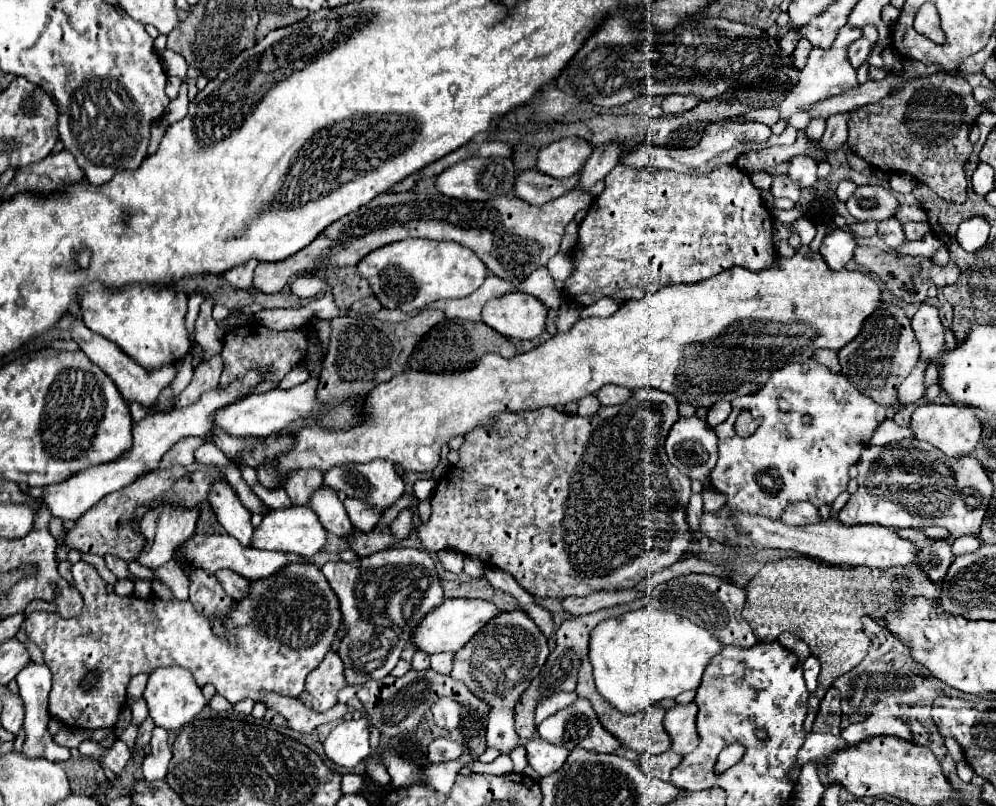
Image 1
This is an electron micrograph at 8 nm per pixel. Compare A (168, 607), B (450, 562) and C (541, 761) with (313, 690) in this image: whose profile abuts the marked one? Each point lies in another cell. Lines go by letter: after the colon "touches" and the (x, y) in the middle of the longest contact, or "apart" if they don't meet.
A: touches (311, 672)
B: apart
C: apart

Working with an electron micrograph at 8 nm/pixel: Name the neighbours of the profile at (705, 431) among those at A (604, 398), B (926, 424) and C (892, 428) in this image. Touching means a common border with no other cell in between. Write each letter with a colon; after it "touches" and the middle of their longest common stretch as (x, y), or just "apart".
A: apart
B: apart
C: apart

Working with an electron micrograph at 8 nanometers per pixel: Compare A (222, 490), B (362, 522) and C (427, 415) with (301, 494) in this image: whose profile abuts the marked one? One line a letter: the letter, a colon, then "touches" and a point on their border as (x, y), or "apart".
A: apart
B: apart
C: touches (305, 469)

